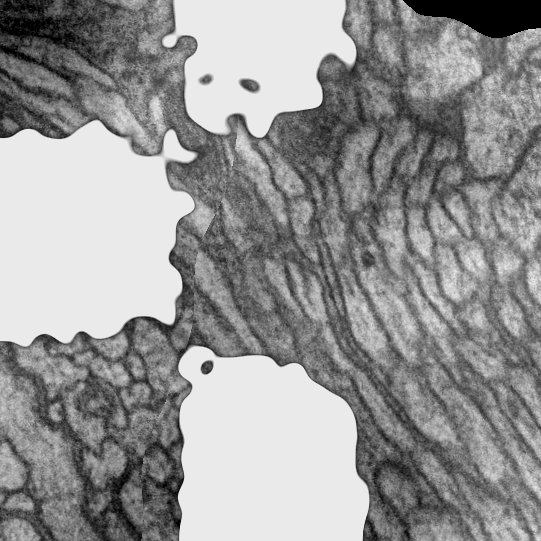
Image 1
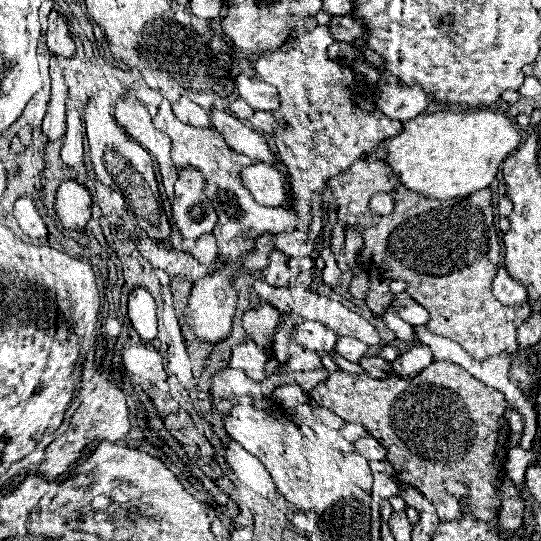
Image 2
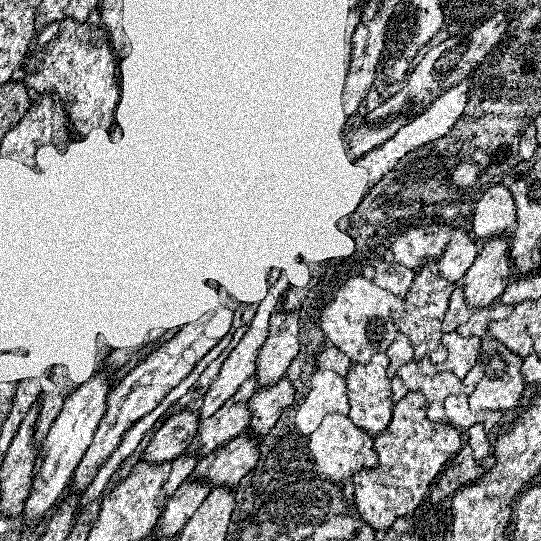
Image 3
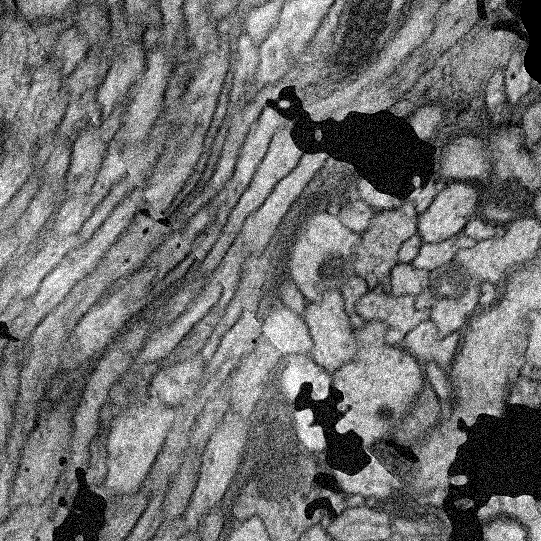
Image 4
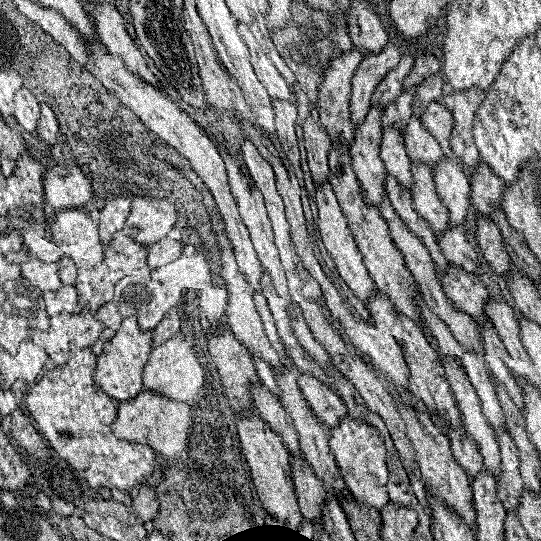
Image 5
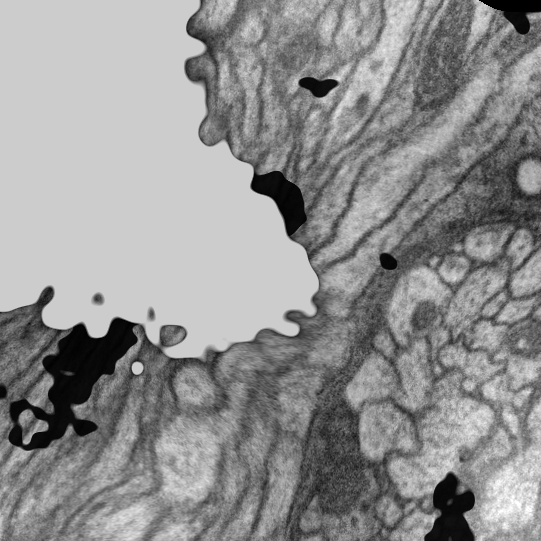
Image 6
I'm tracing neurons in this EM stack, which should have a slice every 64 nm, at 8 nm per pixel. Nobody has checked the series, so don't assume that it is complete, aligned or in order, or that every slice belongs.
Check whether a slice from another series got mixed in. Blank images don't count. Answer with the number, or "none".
2

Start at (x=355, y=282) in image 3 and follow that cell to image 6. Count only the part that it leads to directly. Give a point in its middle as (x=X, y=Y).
(x=414, y=311)

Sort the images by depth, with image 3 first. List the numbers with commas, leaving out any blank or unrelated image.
3, 6, 4, 5, 1

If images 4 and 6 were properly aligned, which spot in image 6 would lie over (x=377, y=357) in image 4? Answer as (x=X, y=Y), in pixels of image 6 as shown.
(x=457, y=404)

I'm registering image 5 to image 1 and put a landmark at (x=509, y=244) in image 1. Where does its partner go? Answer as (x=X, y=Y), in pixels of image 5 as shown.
(x=487, y=160)

